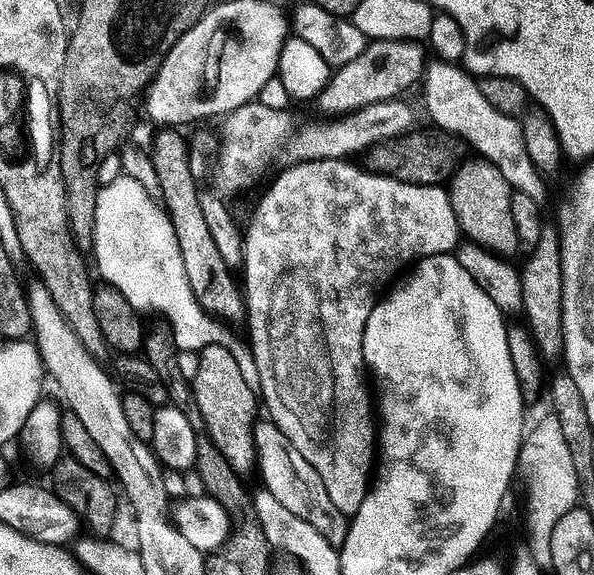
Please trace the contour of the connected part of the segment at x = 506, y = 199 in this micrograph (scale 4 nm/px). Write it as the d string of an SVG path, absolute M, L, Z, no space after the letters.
M468 158L450 181L450 195L454 214L461 233L471 243L499 258L512 258L521 251L518 229L514 226L514 213L510 206L513 188L500 171L483 158Z

